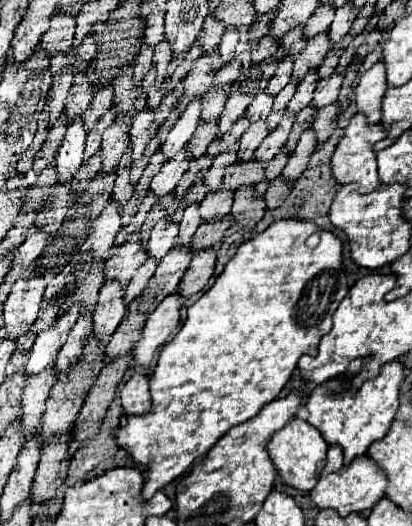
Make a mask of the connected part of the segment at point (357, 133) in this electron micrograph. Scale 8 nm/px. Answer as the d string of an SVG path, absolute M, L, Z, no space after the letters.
M357 113L351 119L351 123L347 125L343 139L335 147L335 153L331 155L331 171L333 171L335 183L339 183L339 185L357 183L357 185L361 185L361 193L375 191L379 187L379 177L377 177L377 159L373 153L373 145L381 139L385 139L385 129L381 129L379 123L365 125L365 117L361 117L361 113Z

